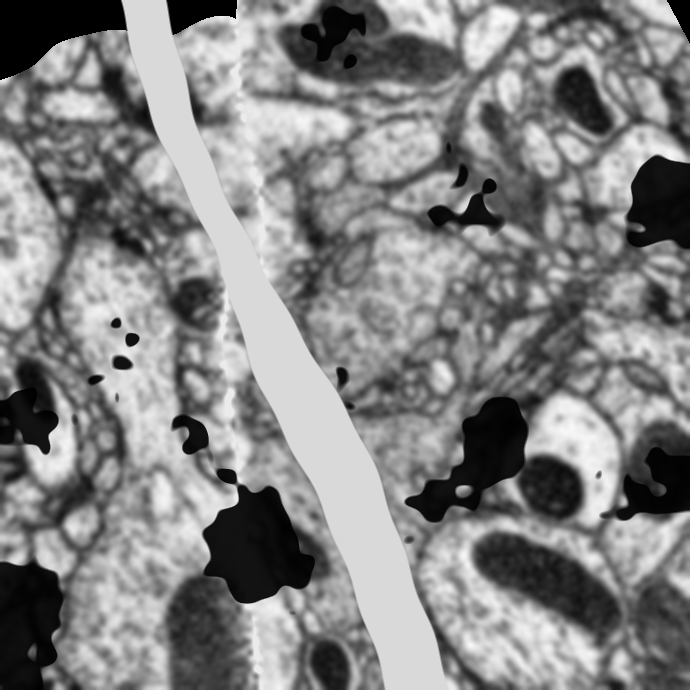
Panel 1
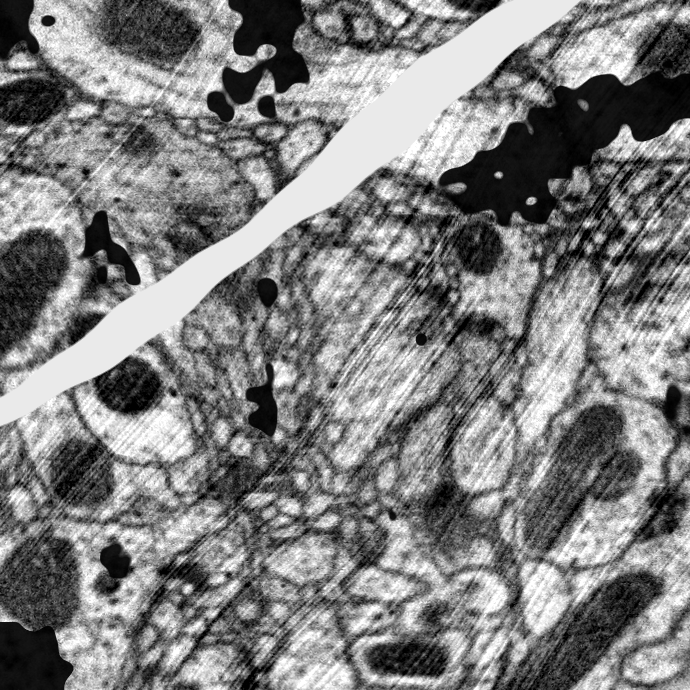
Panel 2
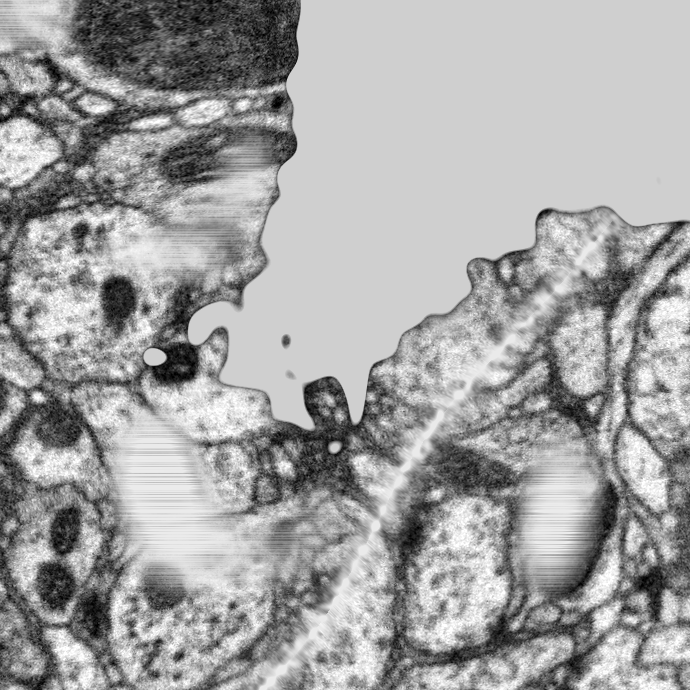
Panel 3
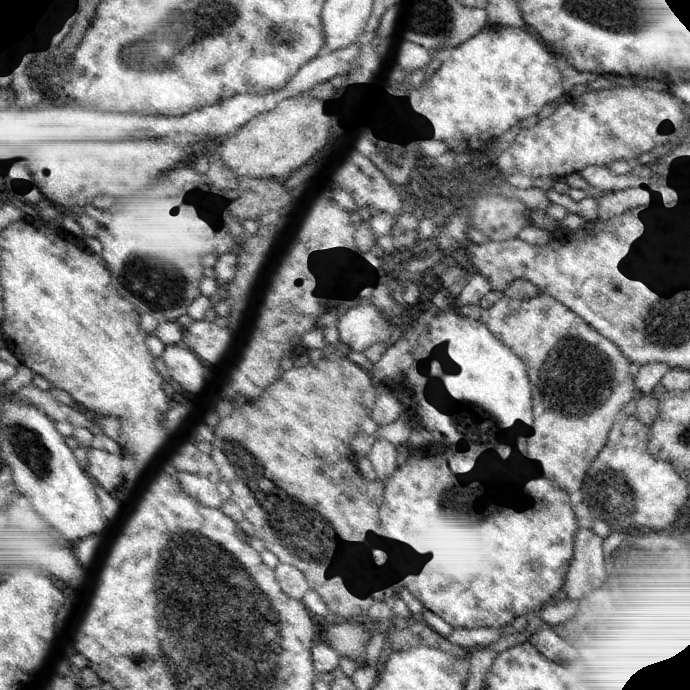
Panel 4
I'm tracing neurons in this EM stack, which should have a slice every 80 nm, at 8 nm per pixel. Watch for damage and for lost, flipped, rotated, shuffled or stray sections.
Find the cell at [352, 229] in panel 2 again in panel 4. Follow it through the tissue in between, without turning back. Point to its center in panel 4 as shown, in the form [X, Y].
[205, 340]

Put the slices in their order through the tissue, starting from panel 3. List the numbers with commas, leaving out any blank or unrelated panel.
3, 4, 1, 2

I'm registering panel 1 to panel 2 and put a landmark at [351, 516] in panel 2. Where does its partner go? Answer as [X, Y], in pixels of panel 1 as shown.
[517, 221]

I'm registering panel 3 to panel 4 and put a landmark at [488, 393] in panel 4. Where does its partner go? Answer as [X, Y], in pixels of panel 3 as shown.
[190, 400]

